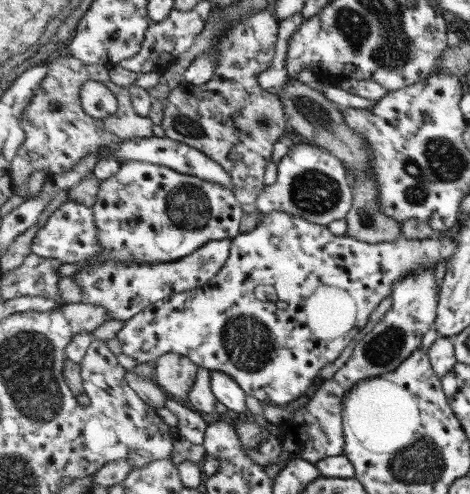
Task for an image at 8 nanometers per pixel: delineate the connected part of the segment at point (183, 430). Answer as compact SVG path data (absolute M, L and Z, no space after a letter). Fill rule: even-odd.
M177 398L167 399L165 406L178 419L175 432L193 445L203 445L209 420L201 412L185 407L183 400Z

